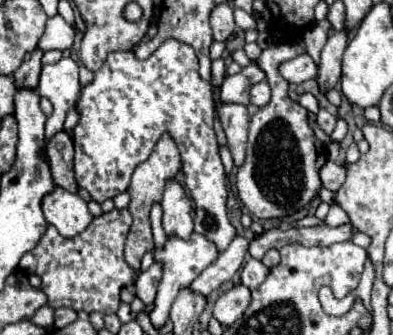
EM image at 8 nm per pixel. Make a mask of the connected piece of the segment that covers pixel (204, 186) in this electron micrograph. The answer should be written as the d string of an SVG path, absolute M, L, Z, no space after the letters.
M167 40L161 48L157 48L147 60L137 60L133 52L111 52L105 64L95 72L93 82L81 88L77 100L79 122L73 130L75 142L75 162L73 172L75 180L81 188L91 194L91 200L103 204L105 200L113 200L117 194L125 192L131 180L131 174L137 164L145 162L161 138L161 134L169 132L181 152L185 186L195 200L195 232L213 242L223 254L231 240L237 236L237 230L231 226L225 210L227 188L225 188L225 170L217 150L217 138L213 130L213 90L207 80L199 76L197 56L191 46L181 44L177 40Z

